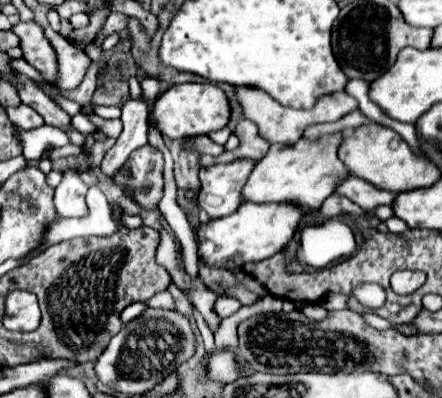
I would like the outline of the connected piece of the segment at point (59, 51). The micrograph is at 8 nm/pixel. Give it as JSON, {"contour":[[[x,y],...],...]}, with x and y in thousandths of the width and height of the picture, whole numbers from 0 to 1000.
{"contour":[[[95,60],[95,75],[109,95],[109,106],[118,106],[118,121],[127,126],[127,156],[136,156],[136,206],[118,206],[122,221],[131,226],[163,226],[172,221],[199,166],[204,166],[204,146],[195,141],[195,131],[186,121],[172,121],[163,116],[145,90],[127,85],[109,60]]]}

